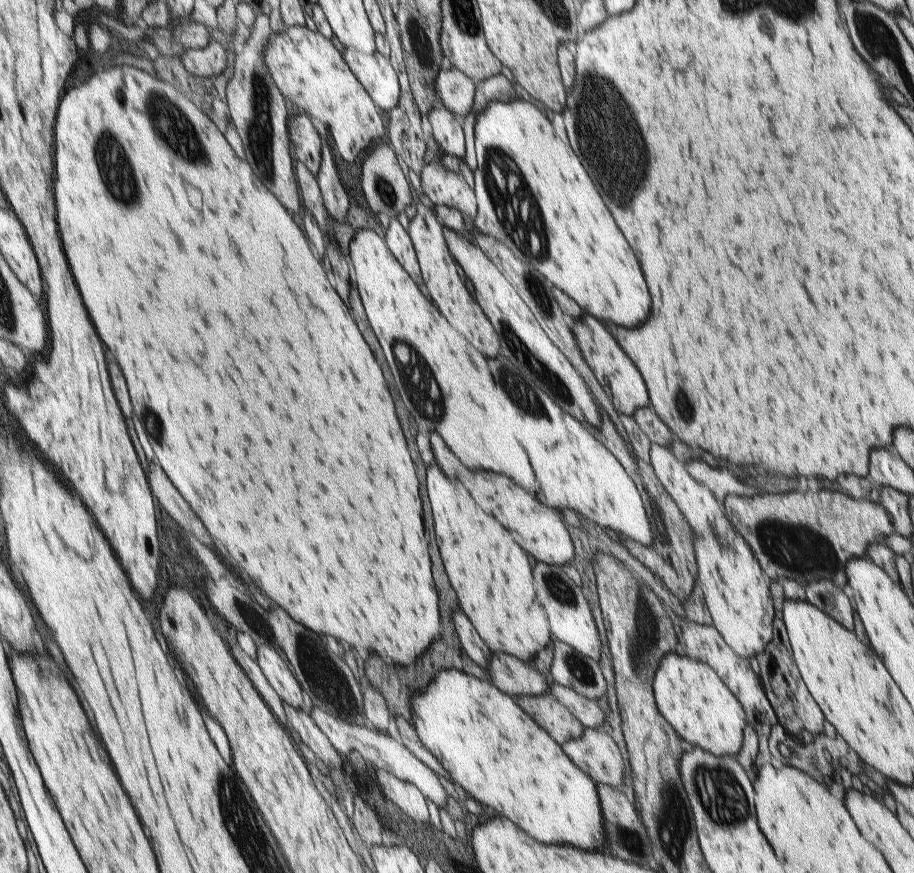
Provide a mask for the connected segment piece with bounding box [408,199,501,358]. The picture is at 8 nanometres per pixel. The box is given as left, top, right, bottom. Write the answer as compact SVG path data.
M416 199L416 216L409 220L408 233L415 250L417 262L423 277L424 284L430 293L432 304L436 306L436 310L446 318L446 321L459 333L462 334L472 346L478 348L484 356L498 356L500 354L501 340L498 340L498 334L494 330L488 317L478 302L472 298L472 294L468 292L464 280L458 274L456 262L452 258L452 254L448 252L444 234L442 234L442 226L436 220L436 216L432 211Z

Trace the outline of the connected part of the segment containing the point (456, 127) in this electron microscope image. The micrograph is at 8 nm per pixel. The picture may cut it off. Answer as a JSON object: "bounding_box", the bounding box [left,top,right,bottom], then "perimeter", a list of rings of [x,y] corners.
{"bounding_box":[429,103,465,160],"perimeter":[[[441,103],[429,112],[433,138],[448,154],[462,160],[465,156],[465,135],[462,124]]]}

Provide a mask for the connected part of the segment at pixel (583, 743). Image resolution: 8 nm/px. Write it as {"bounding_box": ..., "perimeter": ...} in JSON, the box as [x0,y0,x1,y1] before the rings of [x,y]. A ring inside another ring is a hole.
{"bounding_box":[561,727,624,789],"perimeter":[[[584,727],[581,738],[561,745],[564,753],[578,767],[585,770],[594,782],[622,789],[624,786],[624,758],[610,734]]]}

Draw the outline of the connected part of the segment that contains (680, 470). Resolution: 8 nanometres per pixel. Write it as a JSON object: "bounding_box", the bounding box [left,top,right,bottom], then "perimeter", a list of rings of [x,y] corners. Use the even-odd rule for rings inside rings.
{"bounding_box":[649,443,774,657],"perimeter":[[[652,443],[649,456],[658,481],[679,506],[696,534],[694,552],[698,562],[698,580],[714,628],[736,655],[744,657],[762,652],[764,646],[772,640],[774,631],[771,579],[761,568],[747,541],[728,521],[724,506],[718,503],[703,483],[696,481],[686,471],[670,448]]]}

